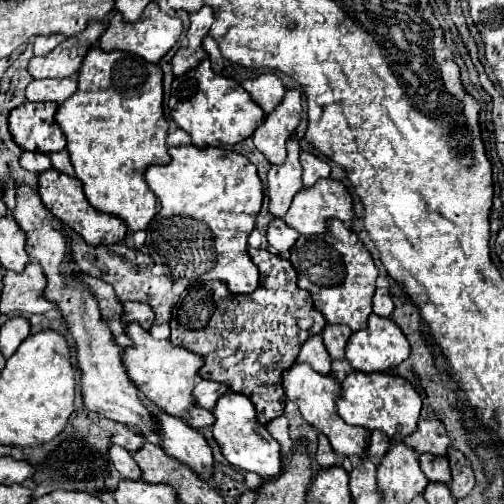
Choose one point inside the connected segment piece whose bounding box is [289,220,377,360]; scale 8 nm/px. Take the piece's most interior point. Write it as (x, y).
(337, 269)

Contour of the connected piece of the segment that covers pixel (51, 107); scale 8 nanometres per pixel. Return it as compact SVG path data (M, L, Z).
M37 102L37 104L23 104L19 108L15 108L11 112L11 118L9 118L9 130L13 134L13 140L23 148L23 150L29 150L29 152L41 152L41 154L49 154L51 162L53 162L53 168L67 174L67 176L75 176L75 170L71 166L71 160L69 160L69 154L65 148L65 134L61 132L59 124L55 122L55 110L57 110L57 104L55 102Z

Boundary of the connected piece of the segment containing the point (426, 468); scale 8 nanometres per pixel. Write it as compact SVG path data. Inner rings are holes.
M417 454L421 470L425 472L425 476L429 478L429 482L443 482L449 484L451 482L451 472L449 472L449 460L437 458L433 454Z

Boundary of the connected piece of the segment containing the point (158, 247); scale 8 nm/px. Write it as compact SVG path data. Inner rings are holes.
M193 144L169 148L171 162L165 166L149 166L145 180L157 196L161 208L147 226L149 256L165 266L165 276L173 282L207 282L221 280L233 294L251 294L257 288L257 266L247 254L247 238L255 226L255 216L261 210L263 186L257 168L249 158L225 148L197 148Z

